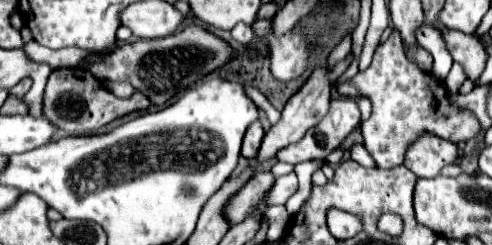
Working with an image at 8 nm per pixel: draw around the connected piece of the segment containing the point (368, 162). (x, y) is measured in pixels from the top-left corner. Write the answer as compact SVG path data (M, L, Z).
M354 144L350 152L352 152L352 160L356 160L358 164L368 166L368 168L374 168L374 166L376 166L376 164L374 164L374 160L370 158L370 154L366 152L366 148L364 148L362 144Z

